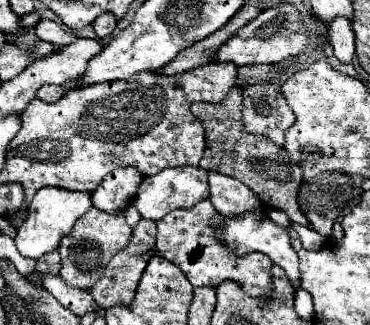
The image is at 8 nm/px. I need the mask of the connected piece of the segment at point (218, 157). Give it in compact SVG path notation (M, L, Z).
M237 85L227 93L221 103L195 103L191 107L193 115L203 123L207 139L207 149L203 153L203 159L199 161L199 167L203 167L205 171L219 171L221 175L239 179L249 189L253 189L253 193L263 201L265 209L281 209L291 221L311 227L297 205L301 169L287 157L283 147L271 143L263 135L247 133L241 121L241 109L241 87Z

